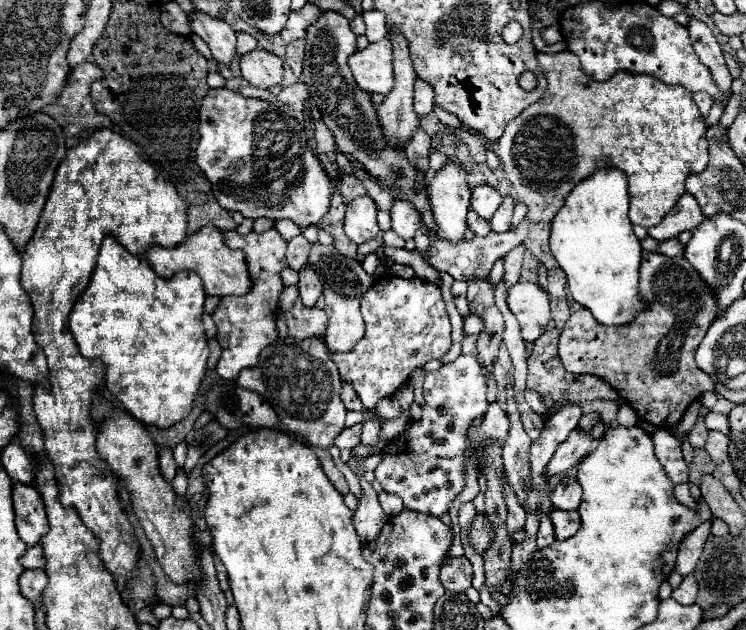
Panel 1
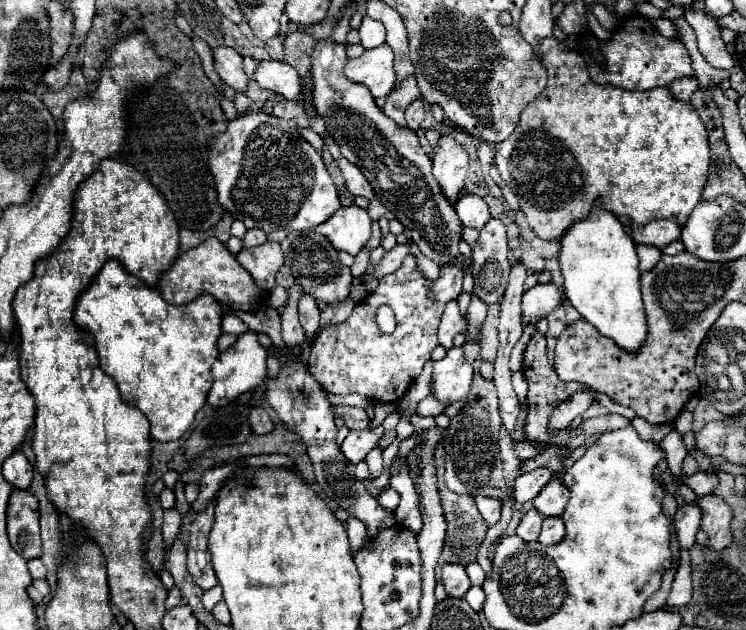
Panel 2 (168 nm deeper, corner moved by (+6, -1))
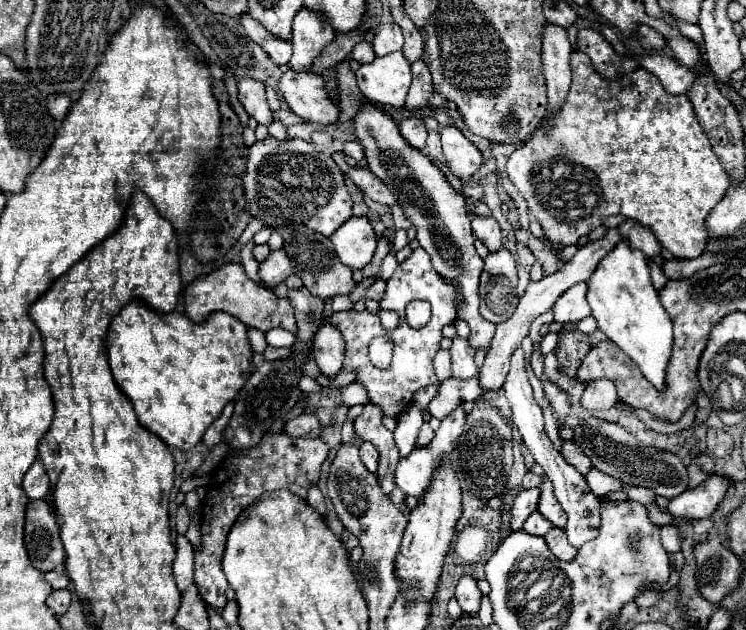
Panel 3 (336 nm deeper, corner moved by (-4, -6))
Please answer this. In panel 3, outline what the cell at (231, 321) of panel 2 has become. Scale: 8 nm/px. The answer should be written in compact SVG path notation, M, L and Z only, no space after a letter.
M269 330L265 334L265 338L267 338L269 346L293 346L293 342L295 342L295 336L285 330Z

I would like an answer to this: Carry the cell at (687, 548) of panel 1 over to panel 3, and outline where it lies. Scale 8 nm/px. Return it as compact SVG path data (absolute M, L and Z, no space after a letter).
M713 474L707 478L701 486L693 490L685 490L683 494L671 498L667 510L673 516L685 518L685 520L701 520L701 518L711 518L721 500L725 498L729 484L725 482L725 476Z

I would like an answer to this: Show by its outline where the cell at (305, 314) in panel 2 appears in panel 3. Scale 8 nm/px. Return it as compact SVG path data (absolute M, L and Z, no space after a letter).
M323 322L313 336L313 358L323 374L335 378L345 360L345 340L331 322Z

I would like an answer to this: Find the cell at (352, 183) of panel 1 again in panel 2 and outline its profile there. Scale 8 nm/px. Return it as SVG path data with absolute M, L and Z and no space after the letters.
M339 159L339 169L343 173L343 179L345 179L345 187L353 193L353 195L359 195L359 197L365 197L365 199L375 199L375 193L371 189L371 185L367 183L365 175L353 165L349 163L347 159Z

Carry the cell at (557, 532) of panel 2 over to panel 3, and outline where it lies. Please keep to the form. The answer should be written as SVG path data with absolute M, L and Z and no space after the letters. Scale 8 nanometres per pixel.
M551 528L545 536L545 542L559 560L571 560L577 554L577 550L567 542L567 534L563 528Z

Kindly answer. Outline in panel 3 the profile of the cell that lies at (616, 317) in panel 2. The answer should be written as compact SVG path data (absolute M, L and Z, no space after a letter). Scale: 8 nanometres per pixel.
M619 240L607 256L601 258L593 276L587 280L587 302L593 310L599 330L613 340L643 372L643 376L663 388L665 368L673 346L673 322L663 310L657 290L651 284L647 258L633 250L627 240Z

